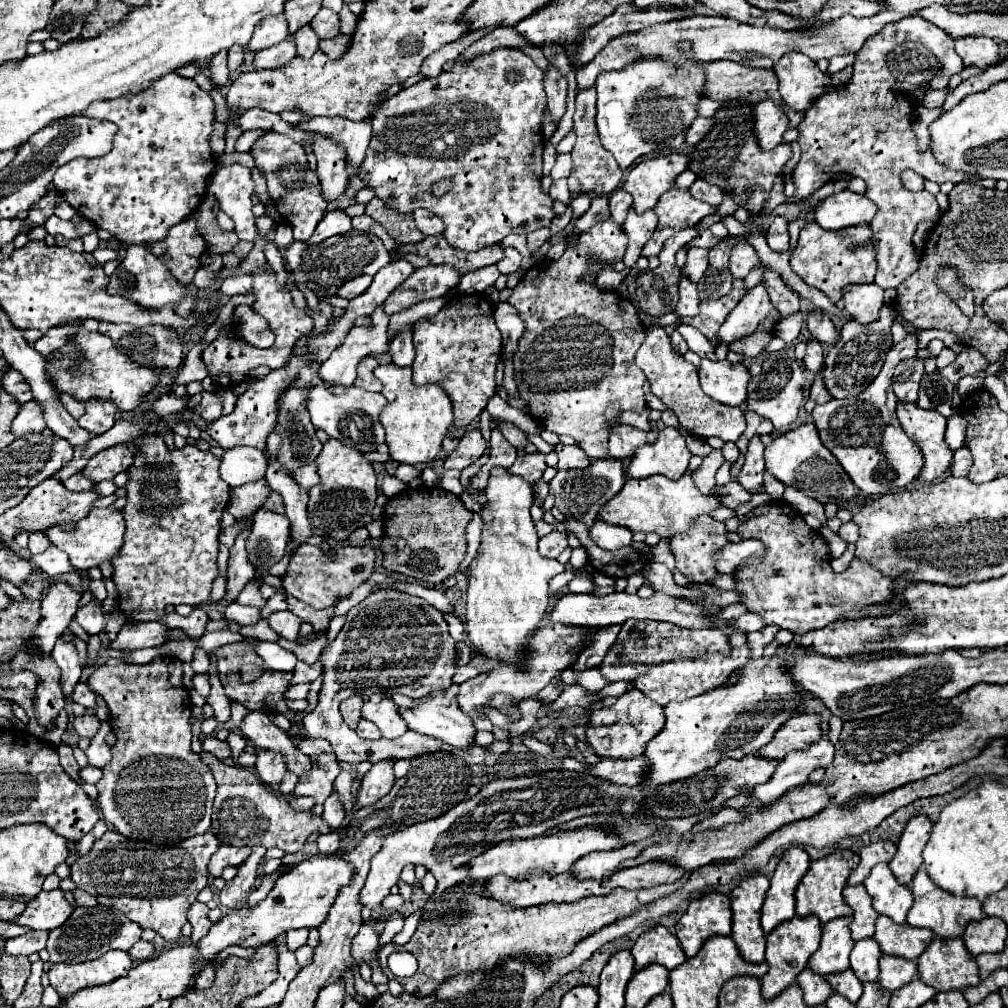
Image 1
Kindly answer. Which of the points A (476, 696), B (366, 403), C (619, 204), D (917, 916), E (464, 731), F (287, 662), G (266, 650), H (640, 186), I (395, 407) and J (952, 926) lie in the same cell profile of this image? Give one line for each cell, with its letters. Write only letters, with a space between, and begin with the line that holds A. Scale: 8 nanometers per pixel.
A
B
C
D J
E
F G
H
I

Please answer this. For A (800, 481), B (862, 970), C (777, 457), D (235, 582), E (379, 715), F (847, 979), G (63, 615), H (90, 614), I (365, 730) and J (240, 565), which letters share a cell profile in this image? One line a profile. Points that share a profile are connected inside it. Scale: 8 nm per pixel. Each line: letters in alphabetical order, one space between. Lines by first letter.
A C
B
D J
E
F
G
H
I

